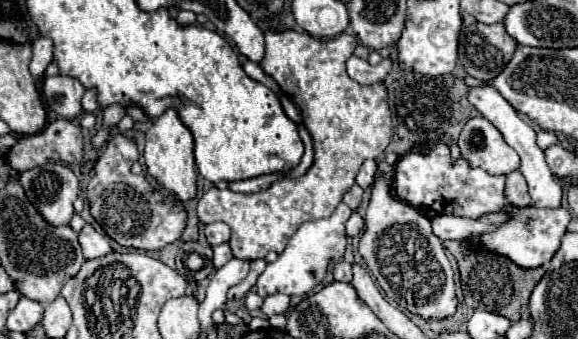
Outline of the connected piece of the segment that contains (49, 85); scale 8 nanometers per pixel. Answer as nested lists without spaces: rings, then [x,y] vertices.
[[[54,75],[48,77],[42,85],[42,97],[44,105],[52,109],[62,119],[76,119],[82,115],[80,99],[84,95],[84,87],[74,77]]]

